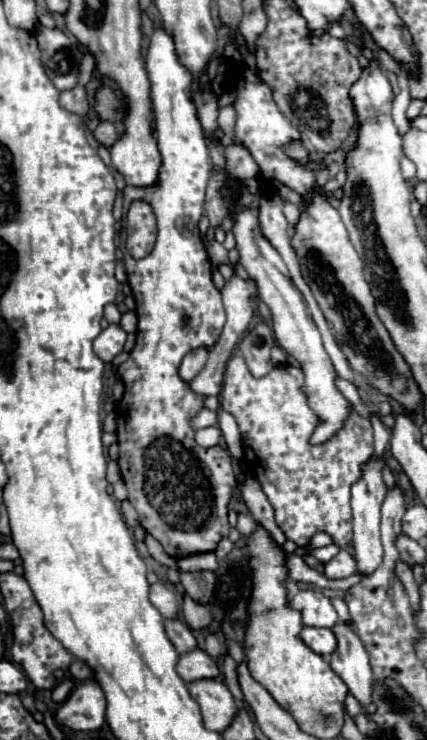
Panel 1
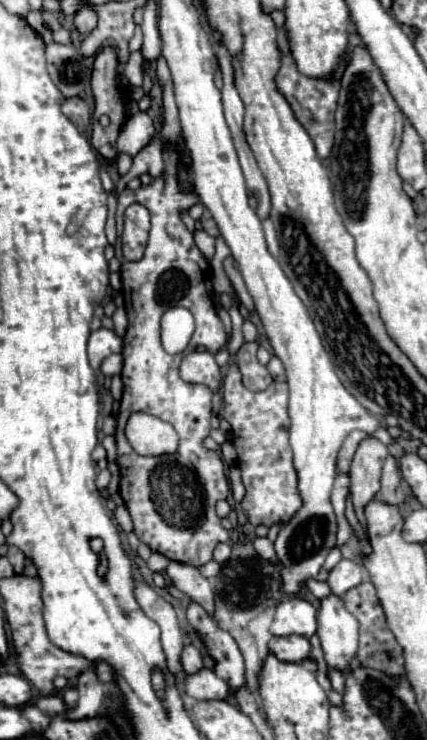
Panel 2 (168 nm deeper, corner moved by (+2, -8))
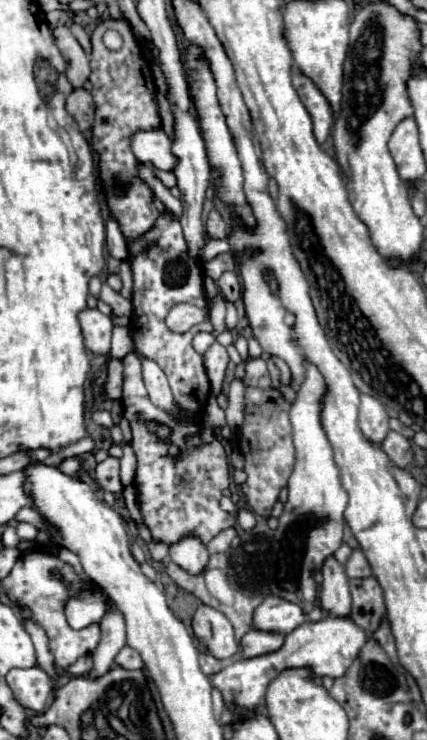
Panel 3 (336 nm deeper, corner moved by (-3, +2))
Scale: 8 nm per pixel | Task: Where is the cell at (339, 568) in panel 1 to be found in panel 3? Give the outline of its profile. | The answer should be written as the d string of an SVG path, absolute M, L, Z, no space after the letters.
M354 550L344 568L346 568L348 578L368 578L368 576L372 576L370 564L368 564L368 560L364 558L362 550Z

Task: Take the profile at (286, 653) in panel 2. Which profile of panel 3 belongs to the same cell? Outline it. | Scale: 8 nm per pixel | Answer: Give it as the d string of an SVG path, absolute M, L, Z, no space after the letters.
M250 630L242 636L240 640L240 650L242 658L254 658L262 656L268 652L278 650L284 644L284 634L272 634L272 632L260 632L260 630Z

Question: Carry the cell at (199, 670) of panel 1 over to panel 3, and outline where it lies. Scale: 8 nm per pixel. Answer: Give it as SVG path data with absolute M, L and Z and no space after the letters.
M326 616L318 622L304 622L296 630L284 636L284 648L256 656L246 660L234 660L228 664L222 672L212 676L212 686L216 686L228 702L232 702L236 708L242 710L256 710L266 694L268 684L284 670L288 668L310 668L314 676L330 676L340 678L348 670L348 666L356 660L360 654L360 648L366 644L368 636L364 628L360 628L352 618L348 616Z

